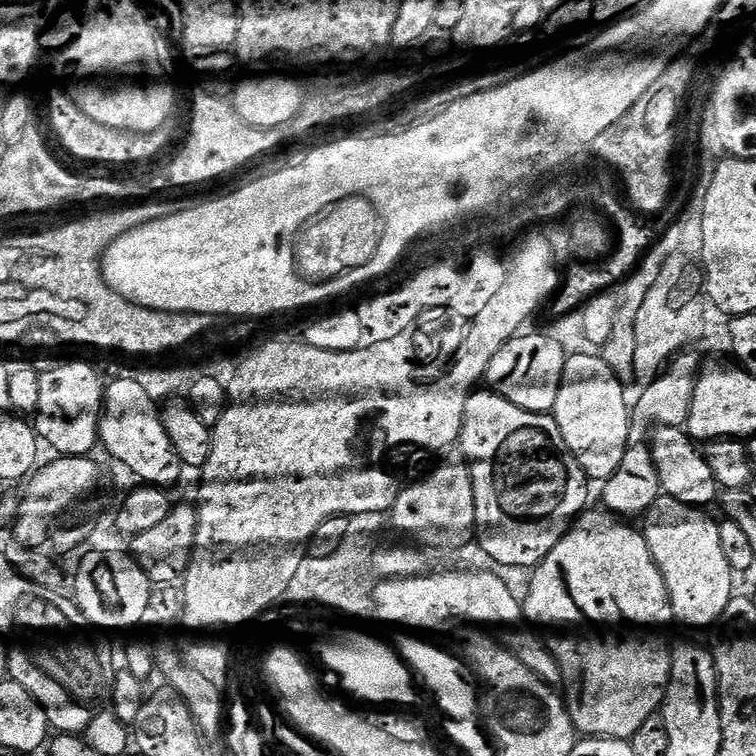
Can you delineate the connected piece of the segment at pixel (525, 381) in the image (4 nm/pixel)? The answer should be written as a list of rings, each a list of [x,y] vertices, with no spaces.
[[[517,334],[507,340],[490,358],[490,366],[486,377],[486,384],[491,391],[498,393],[502,398],[514,402],[522,410],[531,412],[551,413],[554,402],[558,398],[558,390],[564,373],[566,359],[565,348],[544,334],[538,336],[524,336]]]

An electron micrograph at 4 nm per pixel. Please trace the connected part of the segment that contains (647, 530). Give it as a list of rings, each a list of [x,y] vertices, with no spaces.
[[[661,494],[648,509],[648,525],[642,528],[650,554],[666,582],[673,617],[688,628],[704,630],[711,629],[734,595],[734,573],[722,554],[719,523],[706,513]]]

